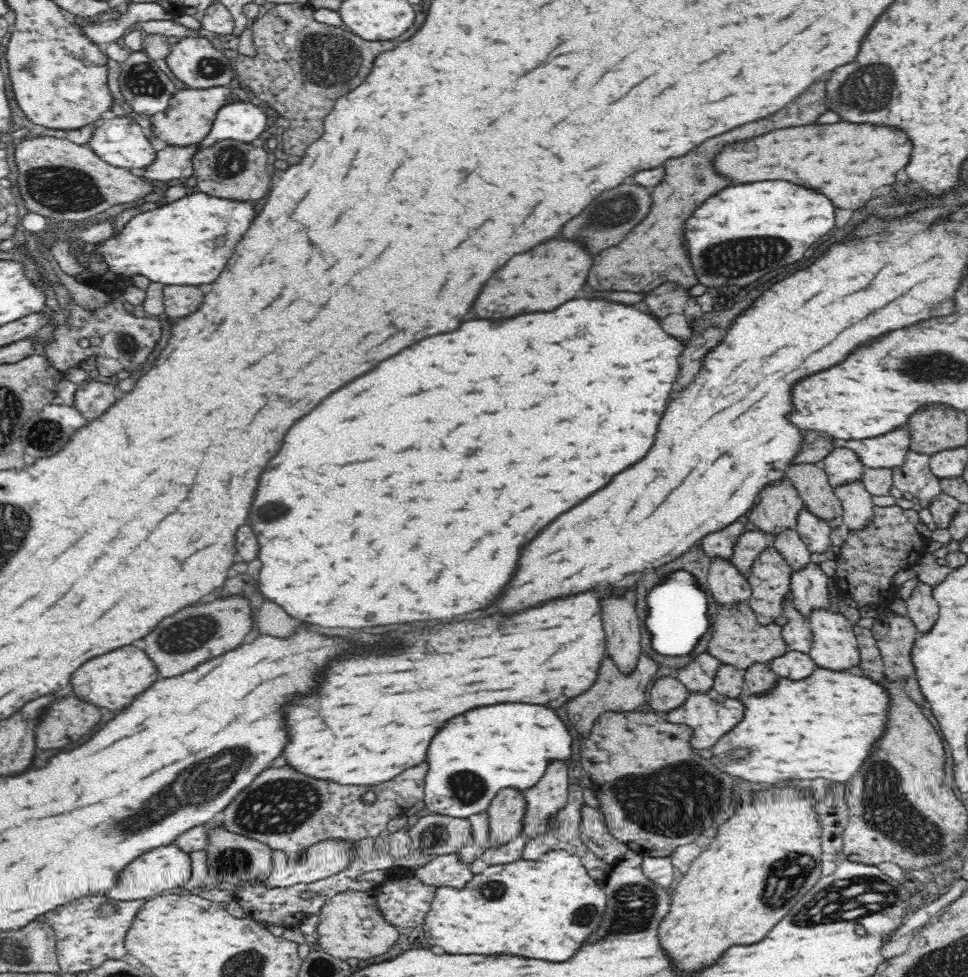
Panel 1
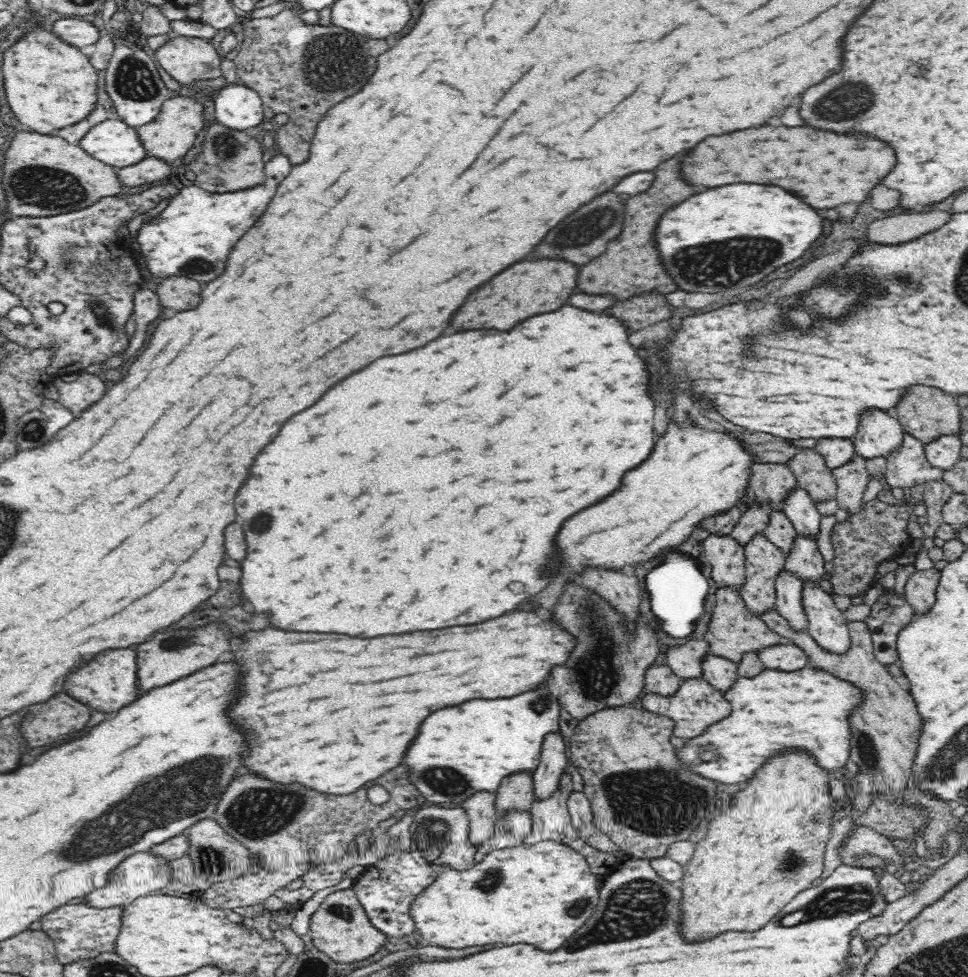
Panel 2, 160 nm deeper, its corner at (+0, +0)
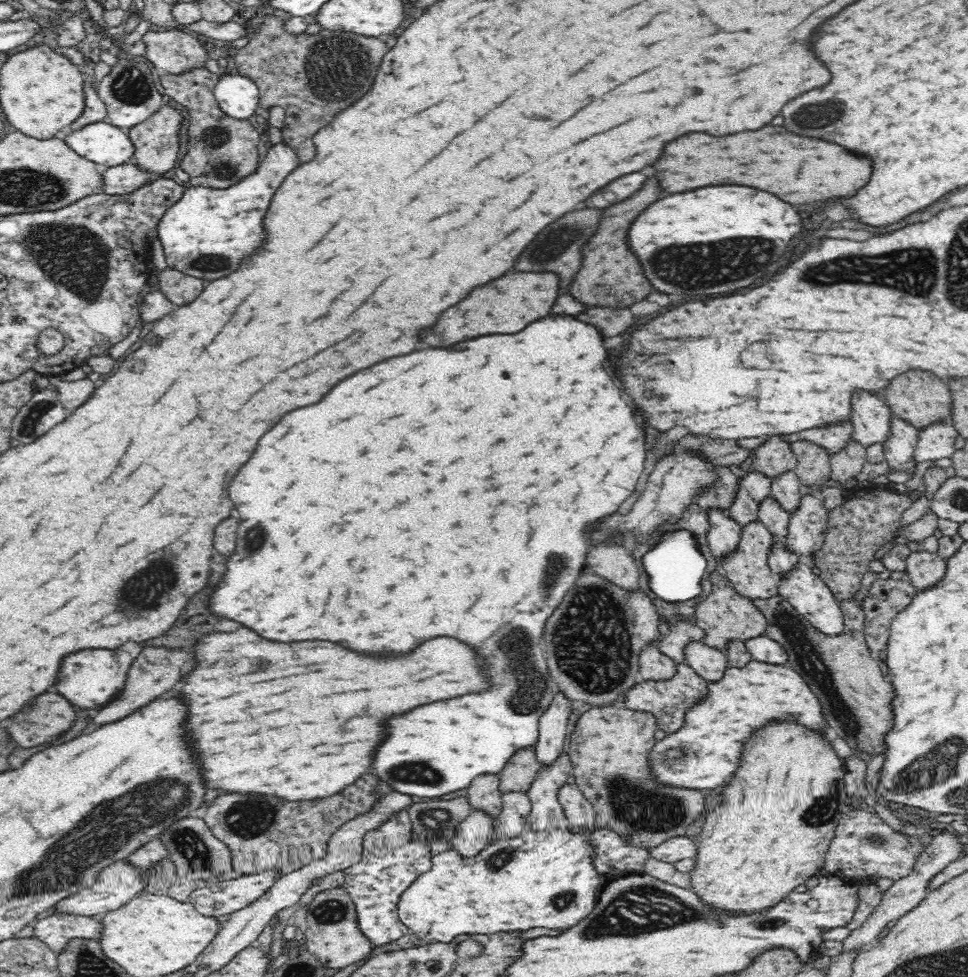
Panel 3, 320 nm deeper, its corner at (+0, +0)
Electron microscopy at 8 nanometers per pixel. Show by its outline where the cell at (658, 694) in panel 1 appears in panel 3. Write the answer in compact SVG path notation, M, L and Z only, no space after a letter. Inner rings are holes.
M656 644L642 648L639 658L639 681L644 680L672 680L674 674L678 672L674 662L670 658L664 656Z

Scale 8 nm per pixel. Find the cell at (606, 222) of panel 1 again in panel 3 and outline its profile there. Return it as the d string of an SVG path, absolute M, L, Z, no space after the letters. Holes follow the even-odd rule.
M584 208L584 210L574 210L566 216L562 216L558 222L546 226L542 234L530 244L522 258L518 260L518 266L514 270L558 270L562 282L560 288L570 285L573 276L580 270L582 260L584 260L584 248L590 244L592 236L598 232L600 222L604 218L606 208Z

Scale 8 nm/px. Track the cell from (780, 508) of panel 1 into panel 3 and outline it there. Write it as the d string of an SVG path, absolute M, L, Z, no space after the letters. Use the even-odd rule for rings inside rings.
M782 435L770 436L756 448L755 456L748 462L749 469L759 472L771 481L784 472L793 472L797 466L790 444L781 439Z

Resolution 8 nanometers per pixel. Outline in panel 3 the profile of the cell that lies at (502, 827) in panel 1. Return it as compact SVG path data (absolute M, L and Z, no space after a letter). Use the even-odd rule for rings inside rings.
M526 748L514 754L504 770L498 775L500 794L510 792L528 792L532 782L538 778L541 766L534 753L534 748Z

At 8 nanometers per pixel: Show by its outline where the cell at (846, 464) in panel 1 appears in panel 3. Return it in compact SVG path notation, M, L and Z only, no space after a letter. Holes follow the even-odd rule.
M852 423L832 424L832 426L824 426L824 428L787 434L781 439L788 444L806 440L806 442L822 447L828 452L828 455L832 456L839 454L849 446L853 440L852 432L854 432Z

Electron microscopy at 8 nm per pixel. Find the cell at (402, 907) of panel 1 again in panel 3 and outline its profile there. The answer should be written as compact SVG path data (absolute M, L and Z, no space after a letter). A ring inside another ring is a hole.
M412 834L408 844L404 844L390 860L370 860L364 856L358 865L344 870L344 888L356 906L359 927L376 948L409 935L412 931L400 921L397 907L401 897L422 874L430 872L432 854L426 844L417 842Z

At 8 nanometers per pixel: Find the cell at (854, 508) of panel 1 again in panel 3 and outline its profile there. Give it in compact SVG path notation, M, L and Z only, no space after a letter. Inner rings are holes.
M851 440L846 449L830 457L830 477L840 488L844 488L844 484L854 480L862 472L862 466L866 461L867 450Z

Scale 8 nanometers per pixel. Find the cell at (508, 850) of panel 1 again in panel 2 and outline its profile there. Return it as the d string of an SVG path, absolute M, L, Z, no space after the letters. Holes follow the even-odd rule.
M510 812L506 816L499 816L495 824L495 837L479 845L475 852L475 863L482 863L483 858L492 851L506 846L523 844L532 826L530 812Z

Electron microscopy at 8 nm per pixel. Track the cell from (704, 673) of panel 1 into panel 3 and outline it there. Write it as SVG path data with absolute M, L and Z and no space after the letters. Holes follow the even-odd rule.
M681 619L680 622L668 622L668 634L656 642L659 651L670 658L674 665L687 665L686 648L690 642L701 642L705 632L694 623Z

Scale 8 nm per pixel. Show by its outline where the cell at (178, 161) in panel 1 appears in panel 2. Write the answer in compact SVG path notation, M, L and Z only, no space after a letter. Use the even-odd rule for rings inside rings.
M148 156L134 166L125 166L118 169L123 186L132 188L147 185L159 180L167 180L172 174L172 165L162 158Z

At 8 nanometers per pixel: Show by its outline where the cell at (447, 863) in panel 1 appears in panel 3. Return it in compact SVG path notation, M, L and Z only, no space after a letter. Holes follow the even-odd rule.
M471 810L470 816L458 824L451 850L462 858L474 858L495 838L494 819L479 810Z

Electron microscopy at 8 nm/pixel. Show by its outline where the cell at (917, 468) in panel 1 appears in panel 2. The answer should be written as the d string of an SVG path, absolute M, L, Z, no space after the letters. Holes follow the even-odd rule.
M908 433L904 434L904 442L901 450L892 457L886 457L886 488L912 488L912 486L924 487L926 482L936 482L936 480L943 480L944 472L942 468L932 466L925 456L925 447L922 442L918 442L912 438Z

